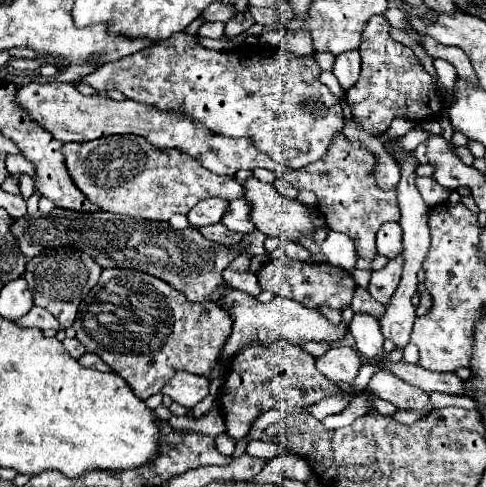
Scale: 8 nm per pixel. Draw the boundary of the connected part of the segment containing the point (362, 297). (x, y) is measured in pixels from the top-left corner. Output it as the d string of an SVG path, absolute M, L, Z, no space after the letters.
M357 287L351 309L353 313L369 313L373 317L379 317L379 313L383 313L383 305L371 297L369 289L363 289L363 287Z

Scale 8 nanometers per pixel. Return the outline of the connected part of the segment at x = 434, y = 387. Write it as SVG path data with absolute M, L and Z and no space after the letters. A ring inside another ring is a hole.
M405 361L389 363L387 369L393 371L397 377L401 377L403 381L427 393L439 391L439 393L451 393L451 395L465 395L465 381L459 379L455 373L431 373L421 365L411 365Z

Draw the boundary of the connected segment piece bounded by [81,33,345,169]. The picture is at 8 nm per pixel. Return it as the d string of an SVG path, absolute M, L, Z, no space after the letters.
M175 33L175 37L171 37L169 41L151 45L147 49L141 49L139 53L105 63L103 67L89 73L89 77L83 77L81 83L89 83L99 91L117 89L129 99L153 105L159 111L177 111L203 125L211 133L227 137L249 137L259 151L263 151L283 167L299 169L309 163L321 161L321 157L327 155L327 147L331 145L333 137L341 133L345 119L337 99L319 81L321 67L311 55L297 57L283 49L275 53L259 45L241 45L233 51L221 53L199 45L197 37L199 35Z

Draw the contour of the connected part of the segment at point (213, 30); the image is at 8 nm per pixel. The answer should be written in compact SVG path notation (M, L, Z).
M205 23L199 29L199 35L201 37L209 37L209 39L221 39L223 31L225 31L225 23Z

